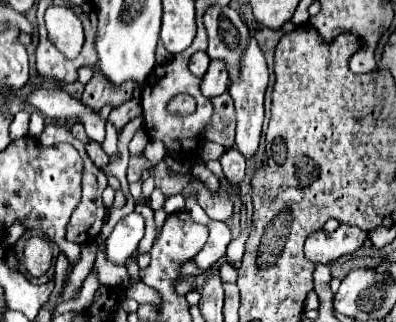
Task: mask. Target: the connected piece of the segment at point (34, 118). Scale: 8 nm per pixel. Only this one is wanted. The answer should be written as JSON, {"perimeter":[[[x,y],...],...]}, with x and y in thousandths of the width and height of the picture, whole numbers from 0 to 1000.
{"perimeter":[[[83,348],[83,354],[78,354],[78,373],[73,373],[73,422],[98,429],[98,416],[109,410],[109,398],[114,398],[109,360],[104,360],[98,348]]]}

